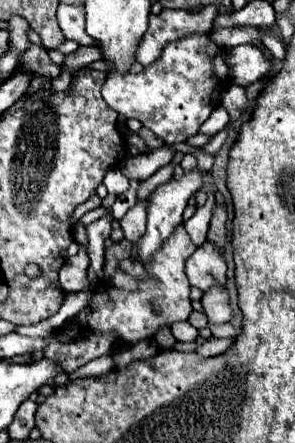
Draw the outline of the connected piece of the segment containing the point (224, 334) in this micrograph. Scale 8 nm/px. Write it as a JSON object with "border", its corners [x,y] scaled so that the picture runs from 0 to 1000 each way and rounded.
{"border":[[[780,731],[759,734],[705,734],[715,752],[725,761],[736,763],[783,763],[800,765],[800,761],[817,752],[814,743],[800,743]]]}

